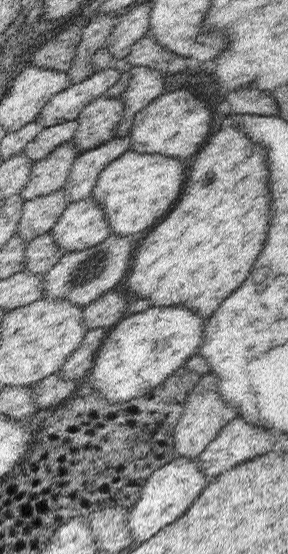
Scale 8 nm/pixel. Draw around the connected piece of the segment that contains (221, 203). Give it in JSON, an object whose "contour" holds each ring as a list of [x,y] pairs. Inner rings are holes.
{"contour":[[[233,114],[222,119],[222,128],[216,128],[200,152],[196,166],[188,174],[183,197],[176,209],[148,235],[136,252],[131,273],[125,282],[126,289],[135,298],[149,298],[151,306],[187,306],[198,310],[197,314],[202,314],[206,320],[212,318],[222,302],[246,280],[254,260],[264,248],[270,220],[270,210],[266,210],[270,208],[266,150],[245,132],[240,132],[234,115],[238,116]]]}

